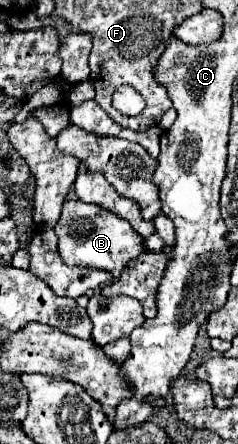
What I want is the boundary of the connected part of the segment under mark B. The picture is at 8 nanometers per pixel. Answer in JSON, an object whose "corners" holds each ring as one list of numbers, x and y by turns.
{"corners":[[69,200,63,204,55,234,59,238,59,254,63,262,69,266,99,268,111,272,115,278,131,258,137,258,137,254,143,252,143,238,131,228,127,220,117,218,113,212,97,204,85,204,81,200]]}

